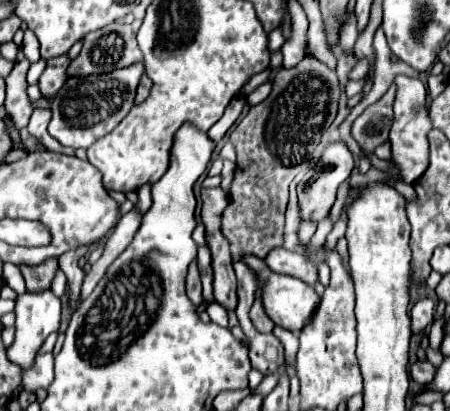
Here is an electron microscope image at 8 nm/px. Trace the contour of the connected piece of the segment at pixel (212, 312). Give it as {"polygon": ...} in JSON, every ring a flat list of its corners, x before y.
{"polygon":[[210,302,208,308,206,308,206,312,208,312,208,316,210,316,212,322,216,322,216,324,220,324,220,326,228,326,228,316,226,316,224,306,220,306,220,304,216,304,216,302]]}

